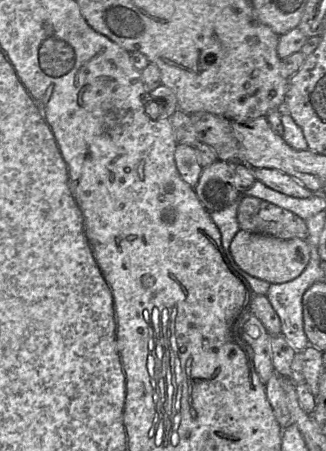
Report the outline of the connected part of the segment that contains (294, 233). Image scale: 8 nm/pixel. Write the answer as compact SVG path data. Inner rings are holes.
M243 197L237 211L240 230L280 239L306 239L305 221L291 211L257 197Z

